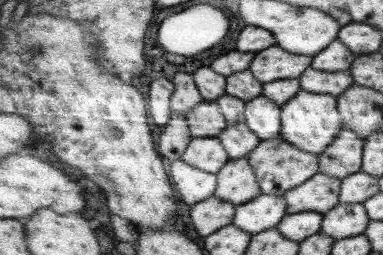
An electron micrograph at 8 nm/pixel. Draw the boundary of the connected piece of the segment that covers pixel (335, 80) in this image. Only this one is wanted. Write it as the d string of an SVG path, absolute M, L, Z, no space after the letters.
M308 68L302 76L298 77L298 80L300 81L300 88L306 92L332 94L336 97L355 84L350 70L324 72L324 70Z

